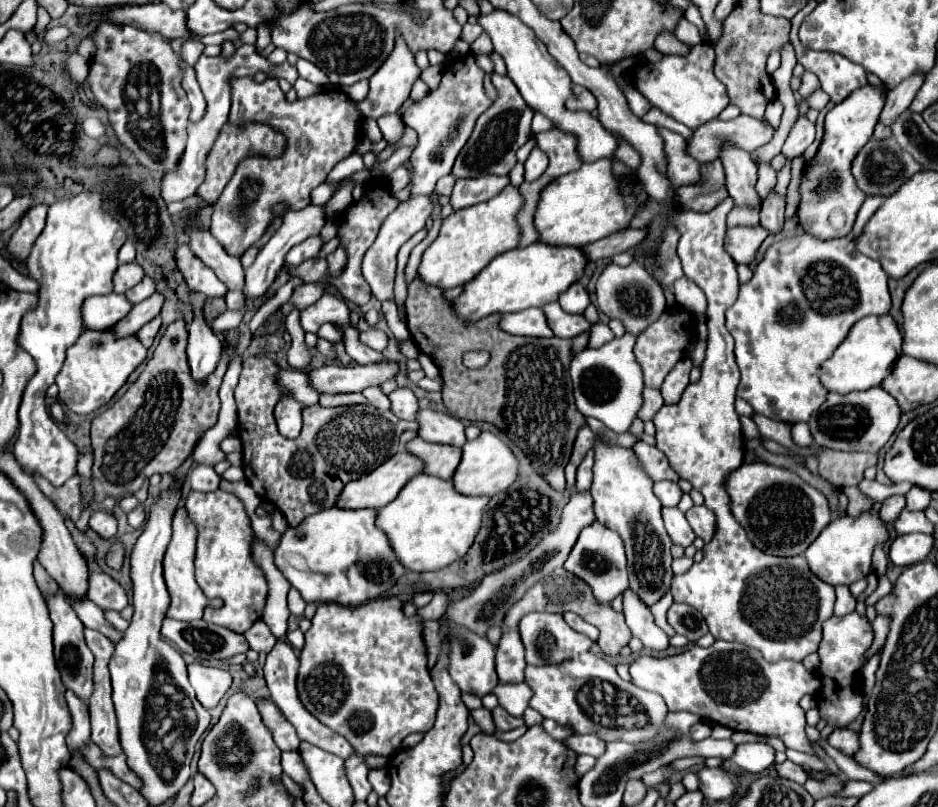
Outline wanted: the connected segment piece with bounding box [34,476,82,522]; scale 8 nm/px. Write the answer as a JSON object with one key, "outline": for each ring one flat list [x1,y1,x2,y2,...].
{"outline":[[34,476,38,488,44,492,44,496,48,496,56,508,62,512,64,518,70,518,72,522,78,520,82,506,80,506,80,476,72,476,68,480,68,484,60,486,60,488,50,488,48,480,40,480,40,476]]}

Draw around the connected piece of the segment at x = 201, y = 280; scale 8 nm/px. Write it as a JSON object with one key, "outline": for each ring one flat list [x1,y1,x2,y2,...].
{"outline":[[182,244,174,252,174,260,176,260,176,266,190,288,204,292,210,298,226,296,224,284,220,280,216,280,216,274,206,264,202,264,200,258,196,258,186,244]]}

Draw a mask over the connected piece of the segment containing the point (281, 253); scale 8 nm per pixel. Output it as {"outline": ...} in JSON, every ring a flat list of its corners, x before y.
{"outline":[[306,206,304,210,298,212,286,212,284,214,284,224,280,226,280,230,268,240,268,244,260,250,260,254,256,256,256,262,246,270,246,298,254,298,254,296,262,296,270,284,274,282,278,270,284,266,284,256,288,254,288,250,300,242,304,242,310,236,318,236,320,228,324,226,324,208,322,206]]}

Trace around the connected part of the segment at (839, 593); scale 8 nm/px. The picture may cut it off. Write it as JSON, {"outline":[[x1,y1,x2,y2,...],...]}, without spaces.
{"outline":[[838,586,836,588,836,608,834,614,836,616,846,616,848,612,854,612,856,608,856,598,850,594,848,586]]}

